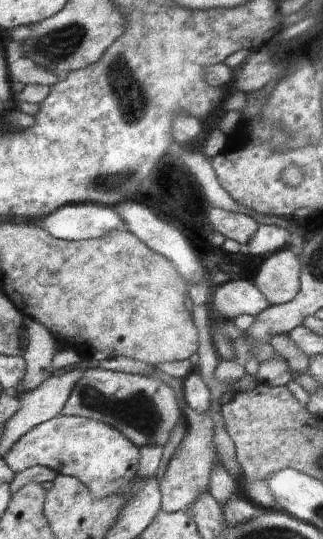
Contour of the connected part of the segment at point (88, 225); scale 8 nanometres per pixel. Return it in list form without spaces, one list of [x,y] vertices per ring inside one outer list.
[[[68,204],[49,216],[36,219],[32,224],[56,239],[66,241],[102,238],[118,228],[125,228],[124,218],[114,207],[102,204]]]

